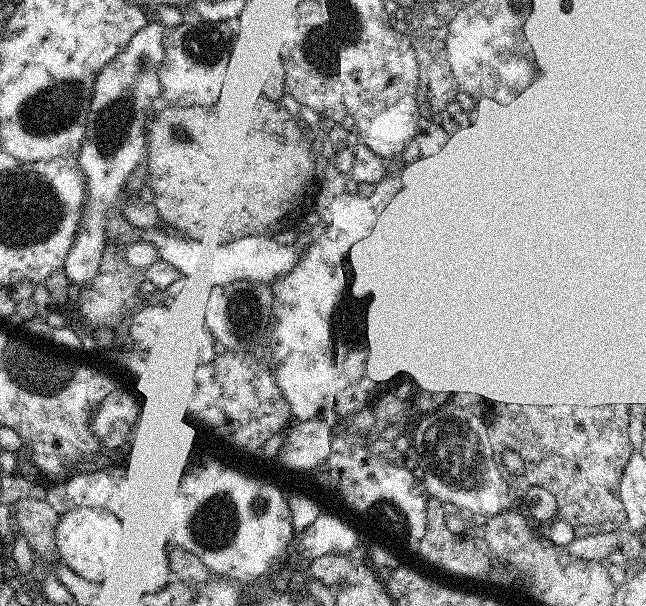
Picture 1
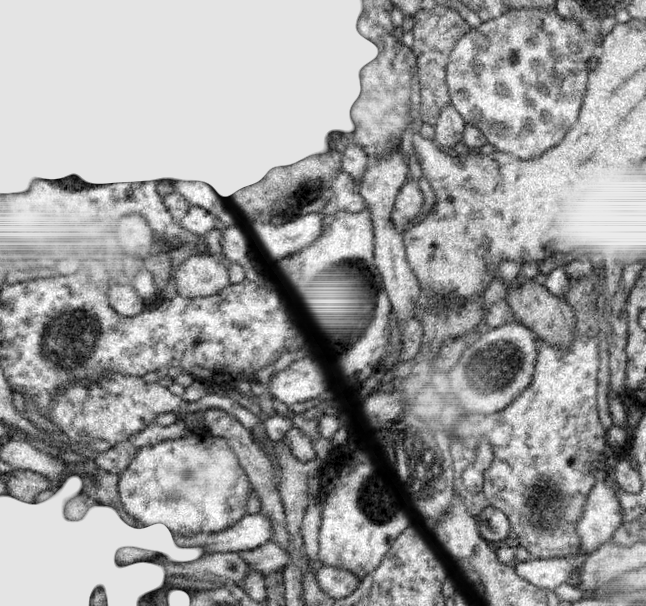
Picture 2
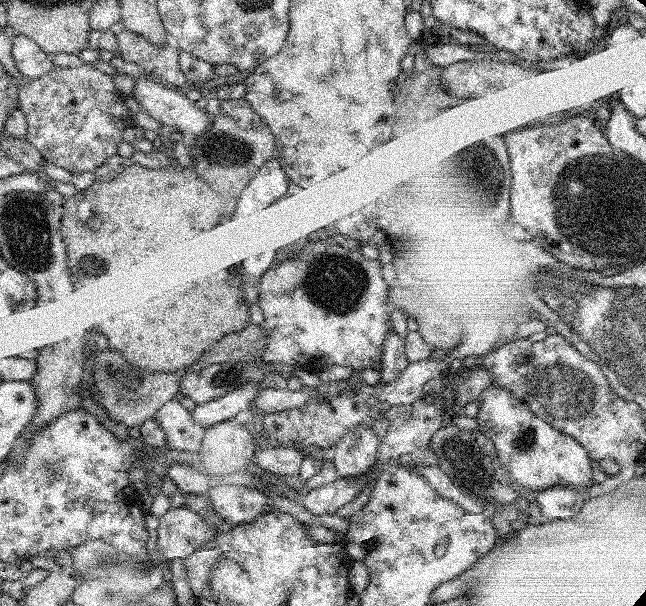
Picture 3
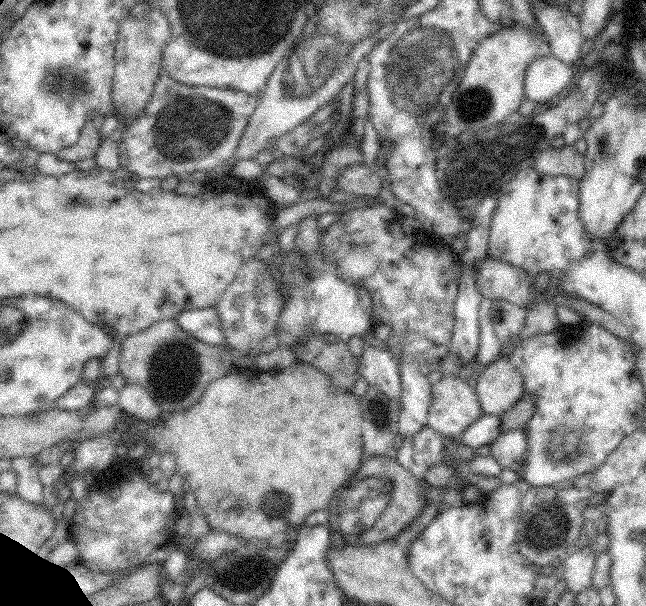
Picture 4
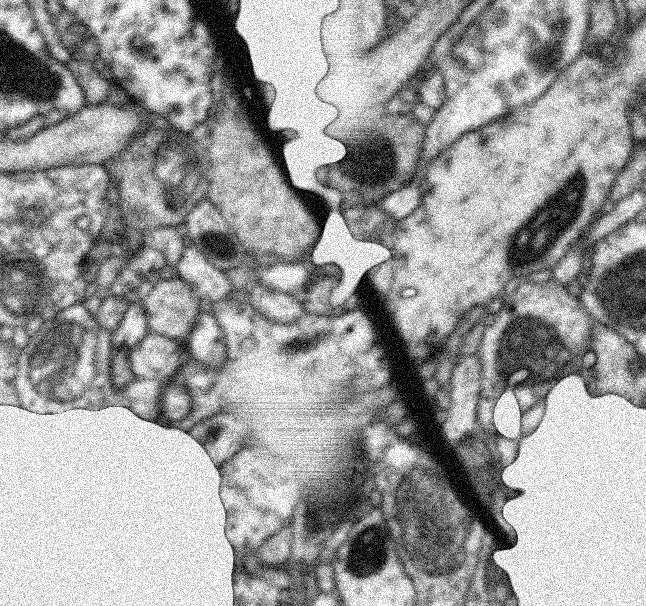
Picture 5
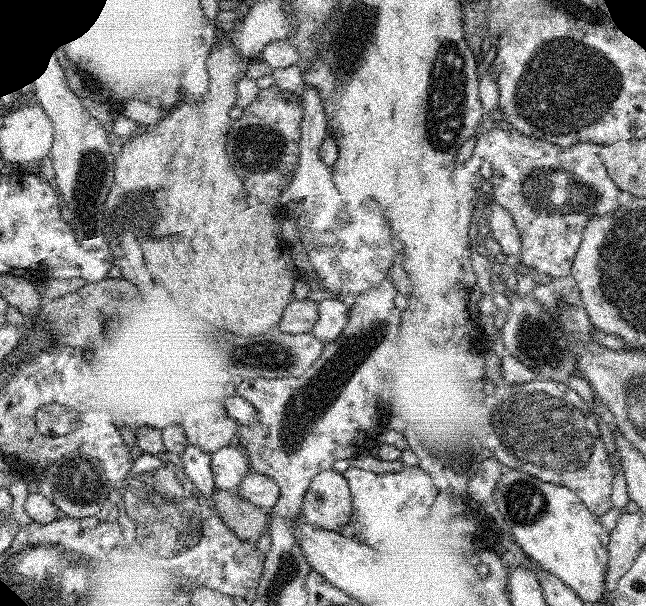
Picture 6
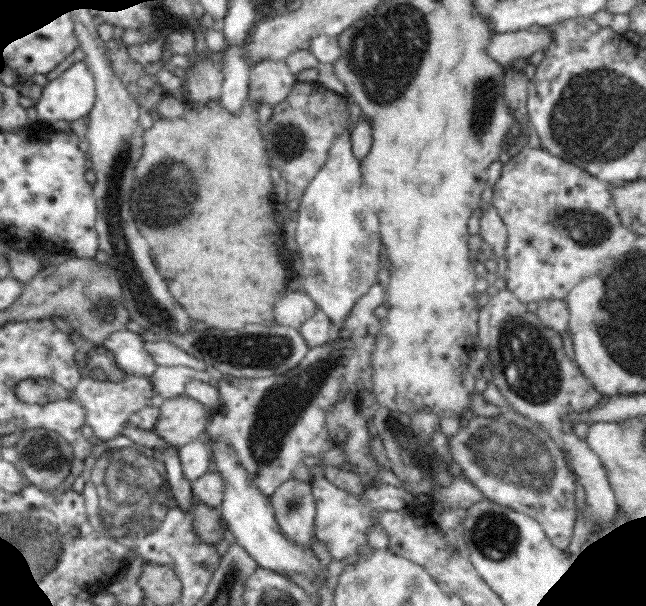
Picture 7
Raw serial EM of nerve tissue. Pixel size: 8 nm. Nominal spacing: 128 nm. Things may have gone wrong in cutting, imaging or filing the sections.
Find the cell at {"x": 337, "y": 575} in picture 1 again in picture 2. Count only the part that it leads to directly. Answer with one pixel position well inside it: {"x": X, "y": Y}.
{"x": 270, "y": 558}

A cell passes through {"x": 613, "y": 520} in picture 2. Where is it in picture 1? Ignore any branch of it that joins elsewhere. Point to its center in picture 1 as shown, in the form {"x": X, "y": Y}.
{"x": 639, "y": 488}

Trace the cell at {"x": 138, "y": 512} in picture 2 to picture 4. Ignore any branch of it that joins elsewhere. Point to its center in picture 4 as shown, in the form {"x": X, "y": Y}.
{"x": 535, "y": 225}

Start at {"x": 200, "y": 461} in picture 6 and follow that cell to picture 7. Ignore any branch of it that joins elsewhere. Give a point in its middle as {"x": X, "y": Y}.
{"x": 181, "y": 488}

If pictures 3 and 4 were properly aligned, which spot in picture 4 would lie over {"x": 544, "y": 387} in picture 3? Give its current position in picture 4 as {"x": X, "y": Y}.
{"x": 416, "y": 81}

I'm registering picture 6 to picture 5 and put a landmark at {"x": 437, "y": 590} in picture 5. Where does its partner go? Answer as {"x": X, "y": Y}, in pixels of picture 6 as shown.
{"x": 592, "y": 480}

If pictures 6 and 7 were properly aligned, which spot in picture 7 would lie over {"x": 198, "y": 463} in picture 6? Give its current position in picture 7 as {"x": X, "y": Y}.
{"x": 166, "y": 449}

